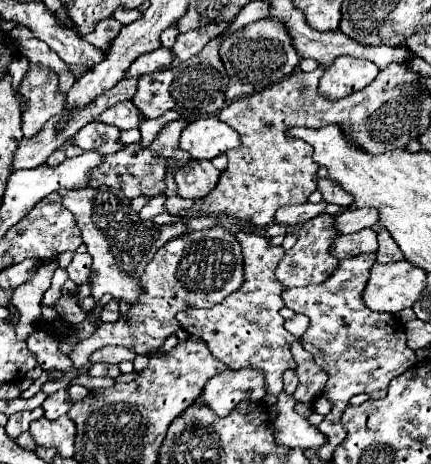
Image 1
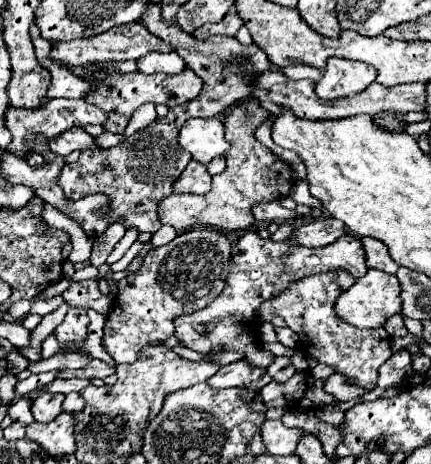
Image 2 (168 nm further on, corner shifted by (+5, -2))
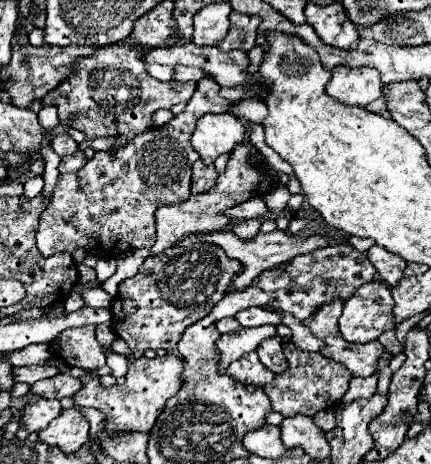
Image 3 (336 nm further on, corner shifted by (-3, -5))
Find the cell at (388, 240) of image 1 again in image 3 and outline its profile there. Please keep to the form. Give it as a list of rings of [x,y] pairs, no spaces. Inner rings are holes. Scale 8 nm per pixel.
[[[372,246],[368,250],[368,258],[370,258],[372,266],[378,270],[378,276],[384,282],[388,282],[390,286],[396,286],[398,280],[404,276],[406,262],[398,254],[392,254],[392,252],[384,250],[382,246]]]

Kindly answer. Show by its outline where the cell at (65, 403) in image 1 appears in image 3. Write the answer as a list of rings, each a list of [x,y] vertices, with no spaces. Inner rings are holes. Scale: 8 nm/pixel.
[[[40,398],[38,402],[26,404],[18,416],[18,424],[20,428],[28,430],[28,432],[38,432],[44,426],[48,426],[58,414],[60,414],[60,402],[58,400],[46,400]]]

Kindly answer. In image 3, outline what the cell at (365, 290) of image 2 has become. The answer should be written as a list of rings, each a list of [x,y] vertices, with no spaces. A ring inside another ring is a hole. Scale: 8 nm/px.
[[[370,282],[364,284],[356,290],[356,294],[344,302],[344,312],[338,320],[338,328],[340,334],[346,342],[354,342],[354,344],[366,344],[372,340],[378,340],[378,336],[386,330],[390,330],[394,326],[394,318],[392,318],[392,294],[390,294],[390,286],[386,282]]]

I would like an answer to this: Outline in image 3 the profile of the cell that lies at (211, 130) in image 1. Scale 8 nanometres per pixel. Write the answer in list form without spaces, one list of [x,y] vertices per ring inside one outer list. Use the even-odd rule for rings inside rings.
[[[206,114],[192,134],[192,146],[204,162],[212,164],[220,154],[228,154],[234,146],[242,144],[244,136],[244,124],[232,114]]]

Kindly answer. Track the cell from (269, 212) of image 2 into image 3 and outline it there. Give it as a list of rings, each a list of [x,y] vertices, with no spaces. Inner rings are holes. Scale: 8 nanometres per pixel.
[[[252,198],[252,200],[248,200],[248,202],[242,202],[242,204],[236,204],[236,206],[232,206],[232,208],[228,208],[226,212],[224,212],[224,216],[228,218],[228,220],[244,220],[244,218],[256,218],[256,216],[260,216],[260,214],[266,214],[268,210],[266,210],[266,204],[264,204],[264,200],[262,198]]]

